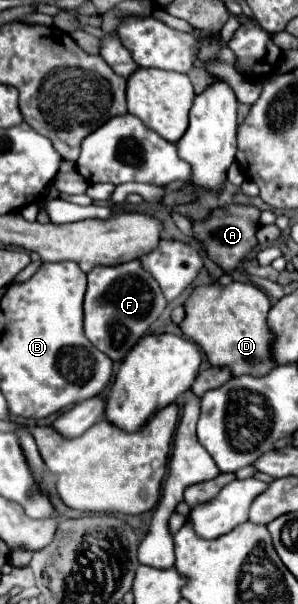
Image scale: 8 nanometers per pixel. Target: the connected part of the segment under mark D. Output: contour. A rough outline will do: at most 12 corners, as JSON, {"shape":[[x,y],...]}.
{"shape":[[197,286],[179,328],[213,366],[263,376],[269,298],[255,286]]}

